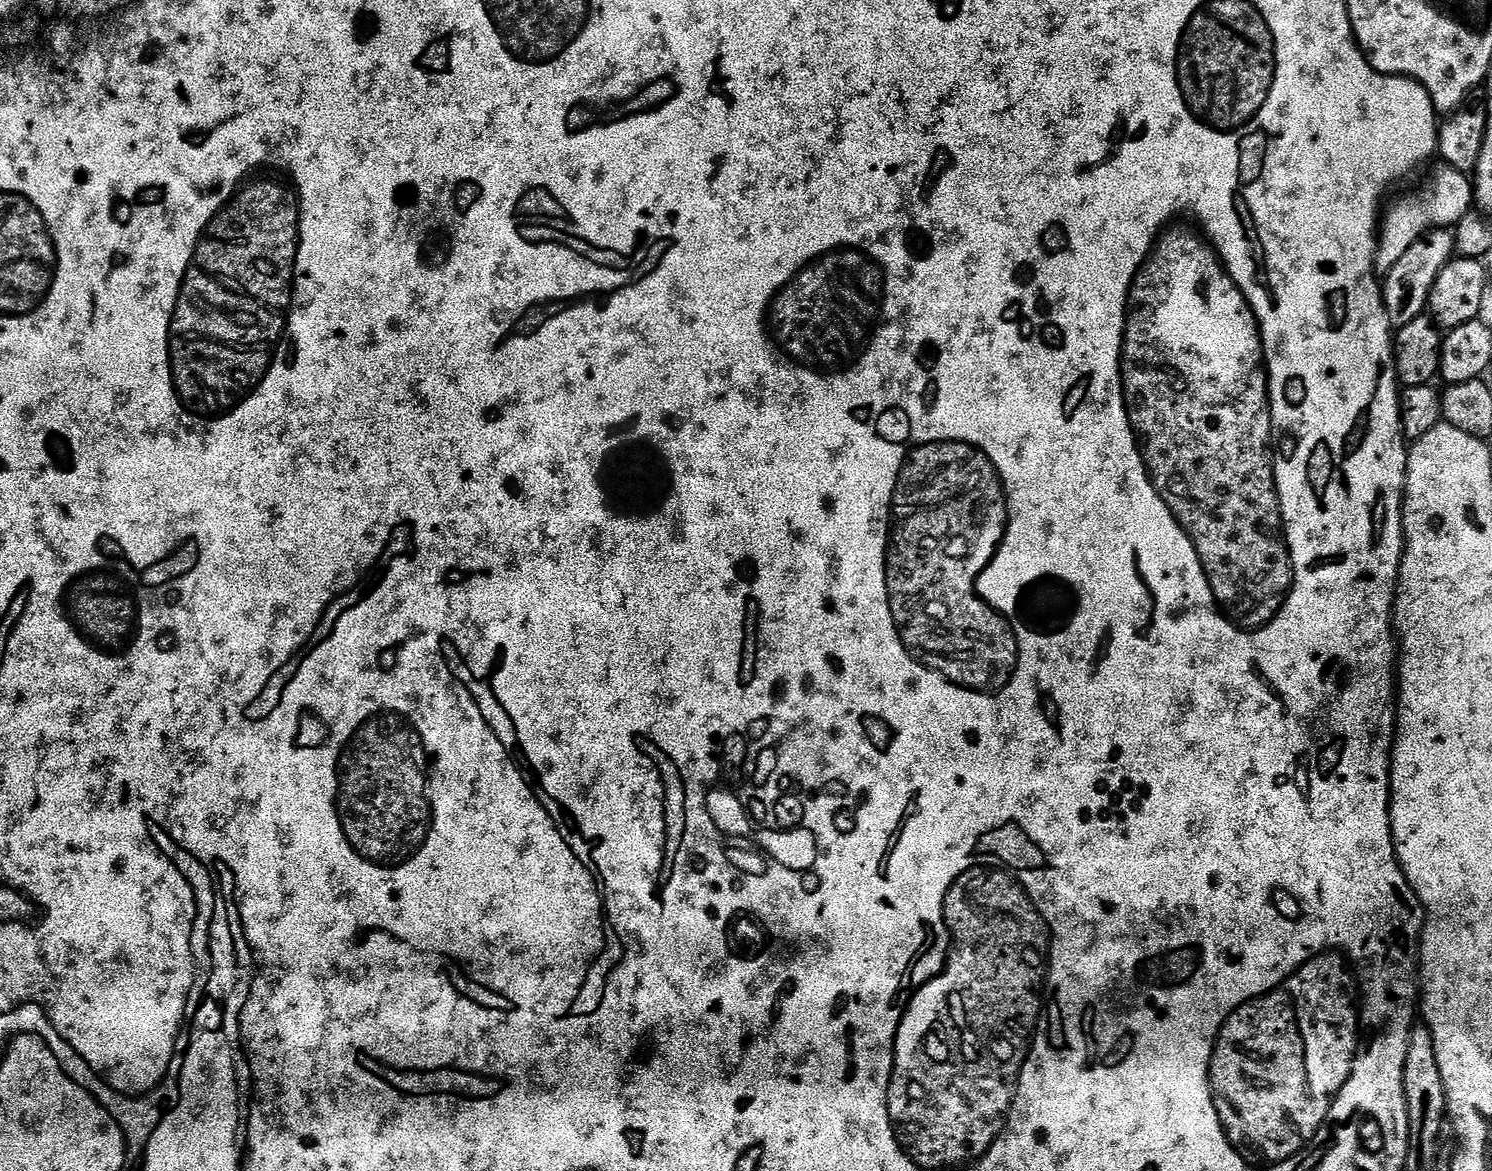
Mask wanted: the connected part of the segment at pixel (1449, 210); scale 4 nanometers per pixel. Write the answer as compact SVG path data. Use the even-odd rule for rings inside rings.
M1447 166L1432 176L1428 189L1421 196L1404 196L1397 204L1389 203L1382 216L1382 227L1378 232L1378 247L1376 249L1376 274L1383 278L1389 270L1414 246L1414 242L1423 240L1427 232L1433 228L1448 228L1460 223L1460 219L1473 207L1472 181L1467 175Z

